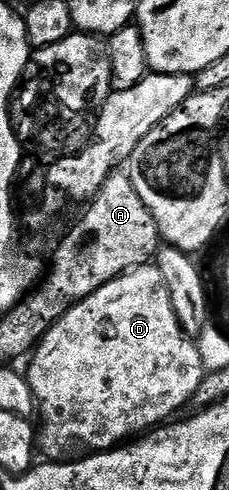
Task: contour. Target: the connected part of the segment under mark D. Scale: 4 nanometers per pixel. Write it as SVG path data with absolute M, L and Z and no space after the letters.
M155 265L147 267L136 267L134 271L128 271L121 275L115 281L103 285L95 293L88 295L83 301L74 303L69 308L68 313L63 318L58 319L53 327L41 338L35 350L32 352L33 360L29 363L27 378L29 388L33 394L35 404L36 418L41 418L41 424L38 422L35 427L35 443L45 454L44 458L49 461L61 461L72 451L81 451L89 453L100 453L102 451L114 450L118 445L148 432L150 429L156 429L166 421L174 418L173 411L181 411L187 408L193 402L193 394L199 389L199 385L206 377L206 369L203 361L200 359L200 349L194 340L186 335L185 330L179 325L179 317L175 317L175 305L171 305L171 293L163 281L163 273Z

